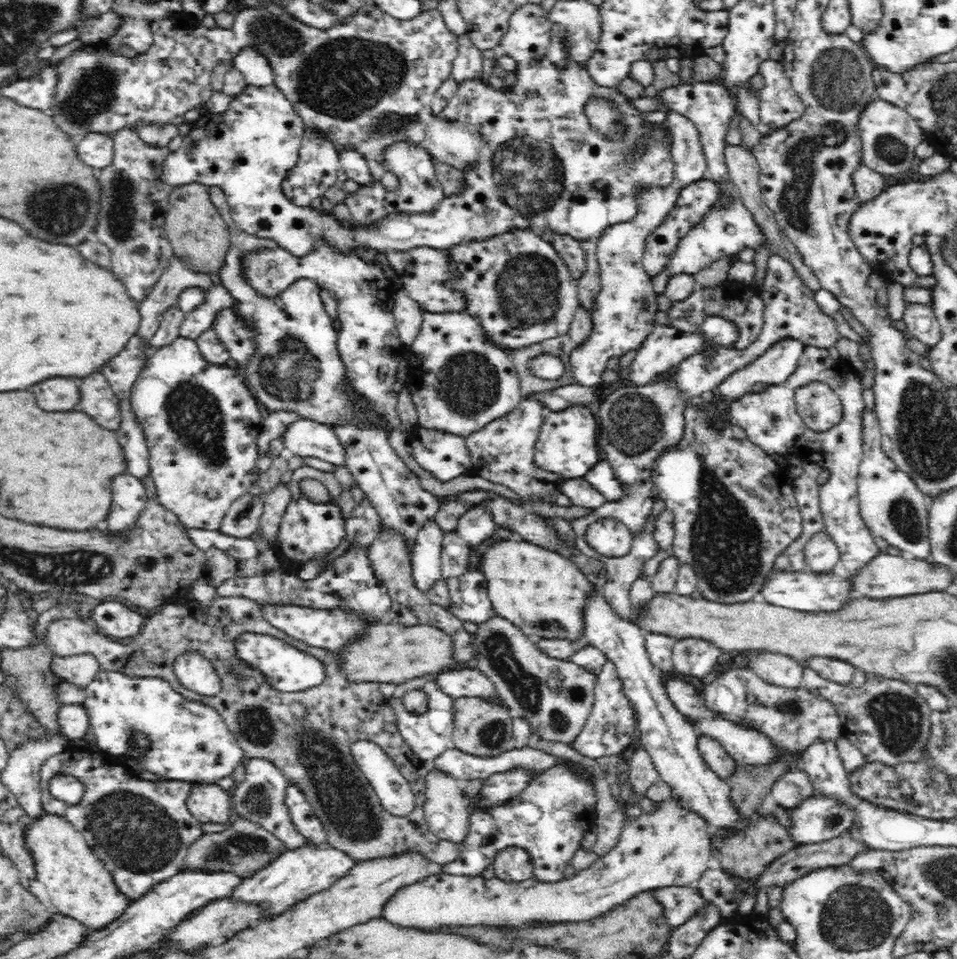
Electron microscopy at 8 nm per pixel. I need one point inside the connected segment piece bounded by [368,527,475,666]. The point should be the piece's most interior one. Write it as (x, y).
(390, 554)

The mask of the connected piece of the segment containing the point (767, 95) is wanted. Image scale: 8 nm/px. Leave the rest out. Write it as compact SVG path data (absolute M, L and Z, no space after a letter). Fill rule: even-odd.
M766 59L760 63L759 73L764 78L764 87L758 94L759 123L761 136L770 136L782 130L790 122L798 120L806 107L801 95L793 89L786 75L786 67L779 60Z

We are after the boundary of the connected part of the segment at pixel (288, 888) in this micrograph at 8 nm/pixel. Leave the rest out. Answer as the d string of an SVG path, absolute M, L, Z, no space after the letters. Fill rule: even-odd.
M308 841L305 845L296 850L284 851L269 866L246 877L230 897L236 901L240 899L240 901L264 903L268 905L272 916L276 916L287 911L294 903L332 886L359 864L350 854L330 844L321 847Z

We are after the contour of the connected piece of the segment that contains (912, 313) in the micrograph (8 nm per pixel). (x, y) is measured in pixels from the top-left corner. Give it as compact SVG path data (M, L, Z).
M908 302L903 318L907 337L914 337L928 348L941 342L941 326L932 307Z

